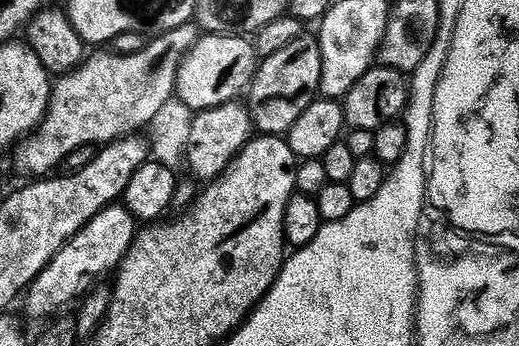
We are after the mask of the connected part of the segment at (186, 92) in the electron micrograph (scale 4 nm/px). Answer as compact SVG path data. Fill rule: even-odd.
M205 34L189 49L177 73L176 97L192 112L210 110L240 99L253 85L259 59L248 37ZM241 94L241 95L240 95Z

